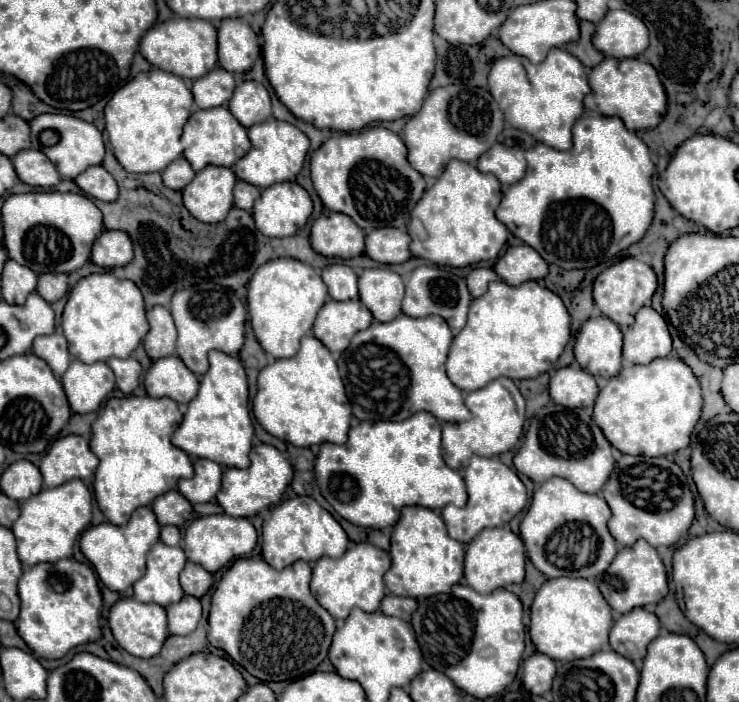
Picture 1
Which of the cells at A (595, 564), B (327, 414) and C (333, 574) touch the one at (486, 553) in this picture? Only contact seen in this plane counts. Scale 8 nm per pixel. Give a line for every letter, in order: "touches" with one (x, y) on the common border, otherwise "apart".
A: touches (524, 546)
B: apart
C: apart

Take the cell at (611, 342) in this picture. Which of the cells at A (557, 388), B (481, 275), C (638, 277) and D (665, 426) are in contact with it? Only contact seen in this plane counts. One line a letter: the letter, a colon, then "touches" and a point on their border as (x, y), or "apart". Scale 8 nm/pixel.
A: touches (585, 370)
B: apart
C: touches (611, 319)
D: touches (616, 373)

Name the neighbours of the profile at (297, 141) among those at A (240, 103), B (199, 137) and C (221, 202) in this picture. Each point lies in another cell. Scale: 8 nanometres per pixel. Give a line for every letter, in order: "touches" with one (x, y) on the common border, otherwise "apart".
A: touches (259, 123)
B: touches (249, 148)
C: touches (234, 173)

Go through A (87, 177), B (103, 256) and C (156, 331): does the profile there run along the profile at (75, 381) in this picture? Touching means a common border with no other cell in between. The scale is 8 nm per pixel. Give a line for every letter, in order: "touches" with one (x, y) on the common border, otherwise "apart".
A: apart
B: apart
C: apart

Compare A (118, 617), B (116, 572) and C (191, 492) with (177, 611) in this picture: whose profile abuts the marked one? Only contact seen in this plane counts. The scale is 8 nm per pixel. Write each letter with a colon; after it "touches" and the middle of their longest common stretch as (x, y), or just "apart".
A: touches (166, 621)
B: apart
C: apart

